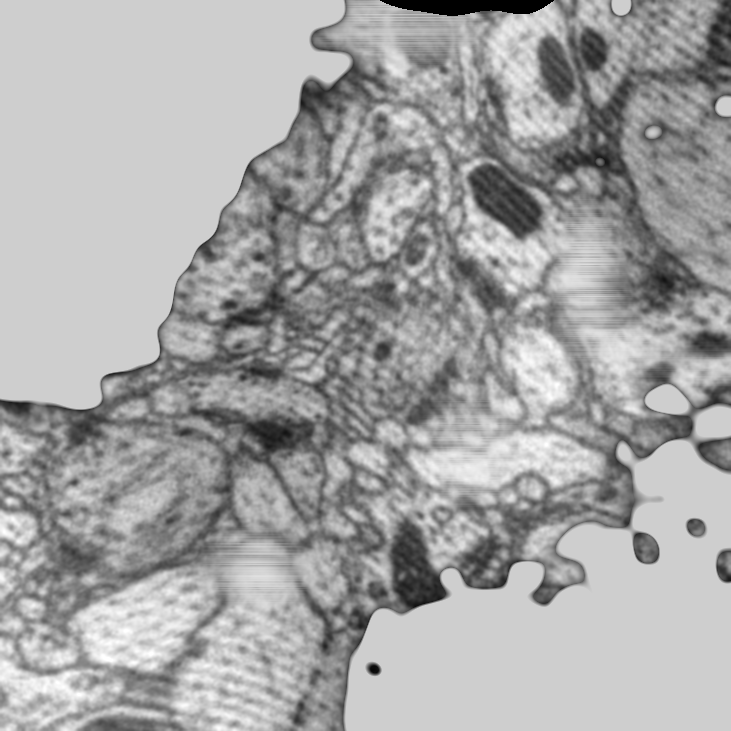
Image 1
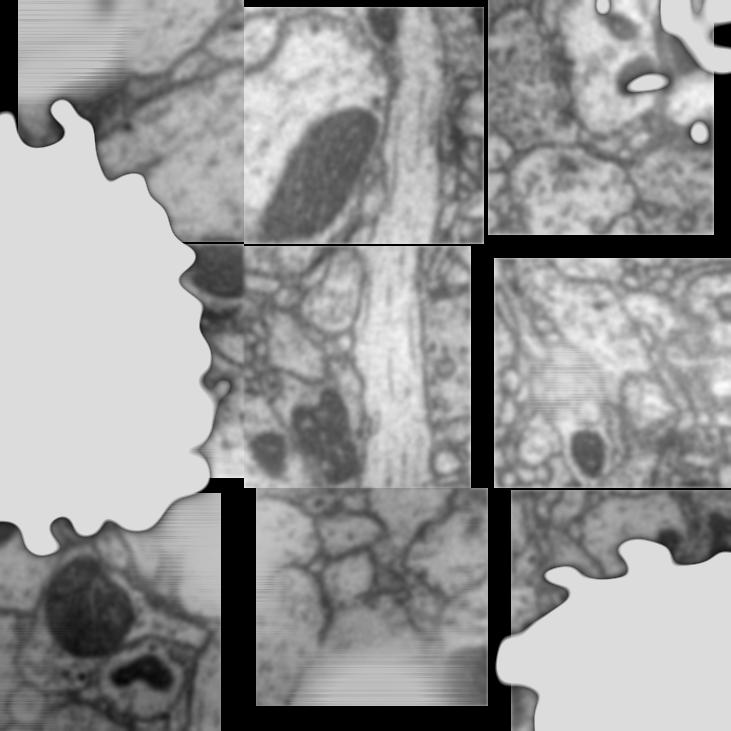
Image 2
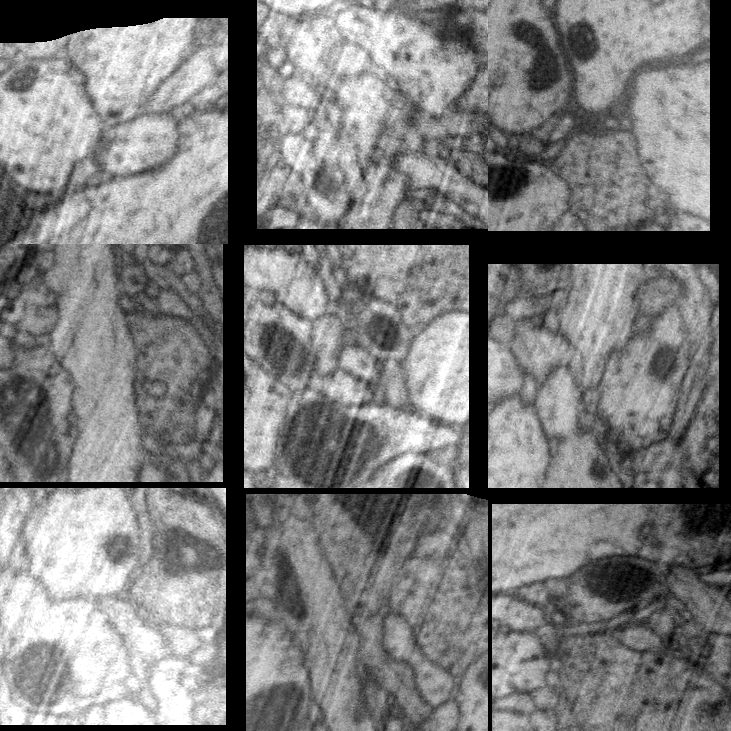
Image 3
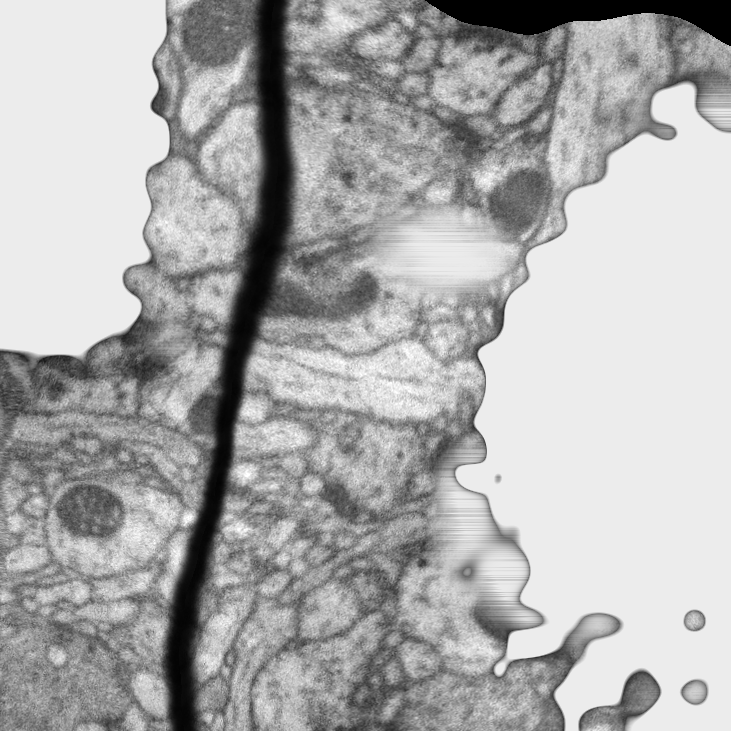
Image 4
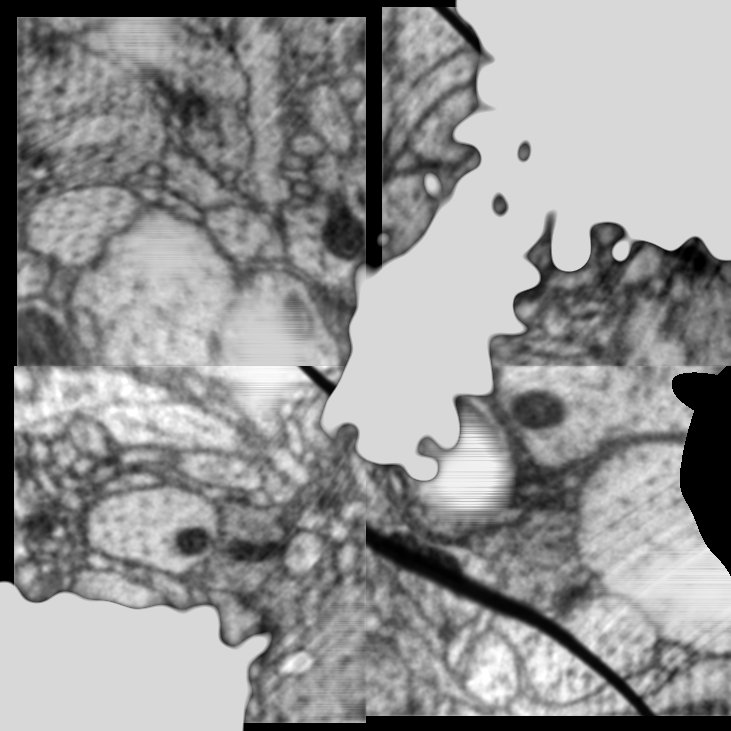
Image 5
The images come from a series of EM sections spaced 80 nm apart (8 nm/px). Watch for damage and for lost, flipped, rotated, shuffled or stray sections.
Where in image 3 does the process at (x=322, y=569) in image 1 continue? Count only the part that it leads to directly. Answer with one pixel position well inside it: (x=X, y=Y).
(x=557, y=403)

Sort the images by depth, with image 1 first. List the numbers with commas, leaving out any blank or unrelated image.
1, 5, 4, 3, 2

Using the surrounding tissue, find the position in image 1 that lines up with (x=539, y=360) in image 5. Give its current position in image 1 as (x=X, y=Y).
(x=256, y=378)

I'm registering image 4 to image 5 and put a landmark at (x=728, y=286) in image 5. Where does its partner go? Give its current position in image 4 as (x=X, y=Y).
(x=417, y=479)

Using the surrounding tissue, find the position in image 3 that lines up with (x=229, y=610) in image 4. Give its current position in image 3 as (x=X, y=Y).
(x=381, y=163)

